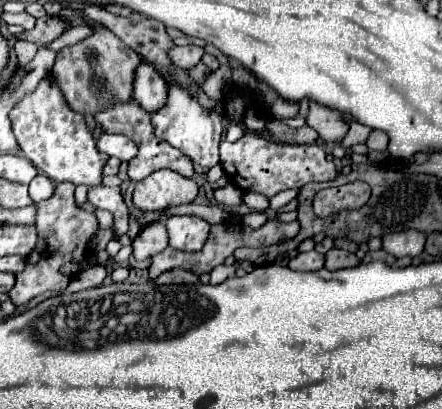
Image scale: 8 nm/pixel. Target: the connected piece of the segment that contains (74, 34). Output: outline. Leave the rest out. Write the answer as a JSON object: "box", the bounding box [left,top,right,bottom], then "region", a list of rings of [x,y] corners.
{"box":[45,26,91,50],"region":[[[77,26],[77,28],[69,28],[65,34],[61,34],[57,40],[53,40],[51,44],[45,44],[45,48],[51,48],[51,50],[57,50],[57,48],[63,48],[67,44],[73,44],[75,40],[83,40],[85,36],[89,36],[91,28],[89,26]]]}

